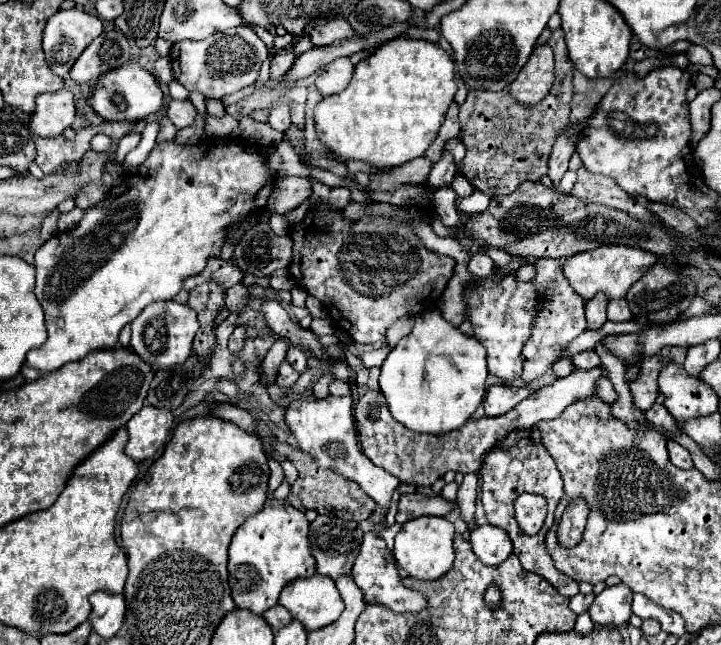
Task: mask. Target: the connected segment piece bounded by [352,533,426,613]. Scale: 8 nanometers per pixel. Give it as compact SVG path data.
M374 533L364 535L360 555L356 557L356 567L352 569L352 577L354 575L356 575L356 585L364 593L364 603L368 603L368 605L380 605L380 607L386 607L386 609L390 609L394 613L406 613L406 611L418 613L418 611L422 611L426 607L426 599L424 599L422 593L406 589L400 583L398 567L396 567L396 561L394 561L390 549L386 547L384 539L376 537Z

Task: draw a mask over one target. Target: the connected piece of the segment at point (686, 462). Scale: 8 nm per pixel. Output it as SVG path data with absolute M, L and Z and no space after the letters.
M668 441L668 453L670 453L670 461L672 461L678 469L690 469L690 467L692 467L690 451L684 449L682 445L678 445L676 441Z

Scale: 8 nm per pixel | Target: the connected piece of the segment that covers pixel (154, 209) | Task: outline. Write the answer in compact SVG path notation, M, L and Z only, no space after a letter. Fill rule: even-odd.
M206 139L196 147L180 147L174 141L156 145L132 179L110 189L100 205L86 211L82 221L52 237L36 251L36 297L46 313L46 343L30 351L26 365L40 371L56 371L64 363L80 361L92 351L118 345L118 335L150 303L174 299L182 281L198 275L208 257L218 257L230 227L266 205L274 177L268 173L262 153L244 147L238 139Z

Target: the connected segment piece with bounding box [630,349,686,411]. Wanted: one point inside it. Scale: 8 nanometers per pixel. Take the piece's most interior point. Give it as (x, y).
(644, 390)

